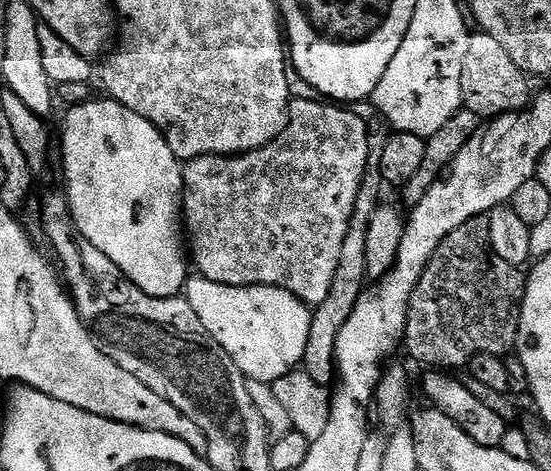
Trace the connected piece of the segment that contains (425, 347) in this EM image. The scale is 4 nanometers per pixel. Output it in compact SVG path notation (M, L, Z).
M487 215L482 217L472 217L466 223L462 223L462 227L458 227L454 231L450 231L450 235L446 235L446 239L442 239L442 243L434 251L434 255L430 259L430 263L426 267L426 271L422 275L422 279L418 283L418 287L414 291L414 295L410 299L410 307L408 308L408 322L404 328L403 348L408 348L408 353L420 365L428 365L432 371L456 371L452 369L463 370L473 357L477 357L479 353L486 355L494 355L495 357L507 357L516 347L518 339L518 331L520 330L520 308L524 302L524 287L526 277L517 266L506 263L506 259L501 259L494 251L494 247L490 243L490 219Z

